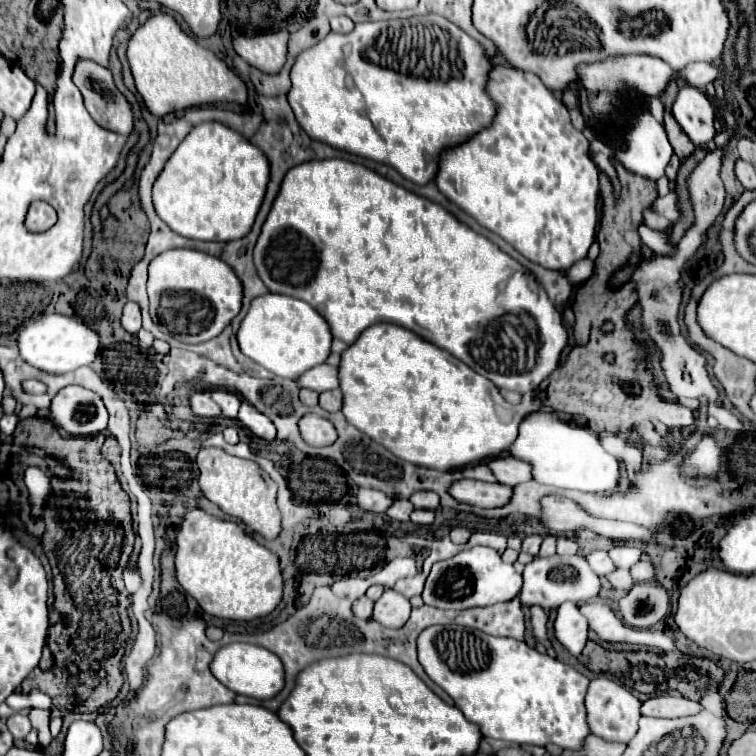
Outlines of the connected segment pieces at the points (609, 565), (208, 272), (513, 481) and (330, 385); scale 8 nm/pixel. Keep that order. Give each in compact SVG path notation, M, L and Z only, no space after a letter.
M594 551L594 553L590 553L586 559L588 559L590 567L594 567L594 571L596 571L600 577L606 577L608 573L616 571L616 565L612 563L612 559L608 557L606 551Z
M170 249L152 259L148 267L148 297L150 297L150 315L158 323L160 331L174 335L182 343L204 343L218 337L228 323L240 313L242 307L242 281L222 259L208 255L196 249Z
M498 457L498 459L492 459L488 463L488 467L492 469L492 473L496 475L496 479L504 485L518 485L518 483L526 483L526 481L532 481L532 465L526 463L526 461L520 461L516 457Z
M322 363L318 367L312 367L310 371L306 371L306 375L302 375L302 379L296 381L300 387L312 389L312 391L330 391L330 389L338 389L340 381L338 381L338 369Z

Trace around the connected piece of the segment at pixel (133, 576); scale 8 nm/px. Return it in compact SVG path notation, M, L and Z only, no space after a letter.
M128 563L126 569L124 569L124 585L126 585L126 591L130 595L134 595L140 585L142 585L142 577L140 577L140 571L138 571L138 563Z

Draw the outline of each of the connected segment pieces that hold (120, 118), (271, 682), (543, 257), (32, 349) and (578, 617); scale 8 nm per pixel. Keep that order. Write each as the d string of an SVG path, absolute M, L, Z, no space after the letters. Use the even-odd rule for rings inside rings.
M78 63L74 83L84 95L84 103L92 119L110 131L128 137L134 131L134 113L126 97L116 89L112 73L96 63ZM122 99L124 101L114 101Z
M230 643L222 647L214 661L212 661L212 673L214 677L224 683L228 689L232 689L238 695L248 695L254 699L272 699L284 689L284 665L278 655L272 651L260 647L260 645L250 645L250 643Z
M496 65L490 73L488 91L498 103L494 123L486 131L474 135L466 145L454 147L442 157L436 185L452 203L472 215L482 227L500 235L532 263L540 263L546 269L566 271L588 255L596 237L598 167L588 155L588 141L582 131L572 127L564 103L538 77L520 69ZM490 135L504 135L504 139L498 141L502 147L494 153L490 153Z
M42 313L28 320L19 329L18 347L26 363L48 373L70 373L78 367L90 365L96 359L96 355L100 353L100 335L90 329L80 317Z
M566 601L558 607L556 619L554 619L554 635L574 657L582 653L588 641L588 623L578 611L576 603Z

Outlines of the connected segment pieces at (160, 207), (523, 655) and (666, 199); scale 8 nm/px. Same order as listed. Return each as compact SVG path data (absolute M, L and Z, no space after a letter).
M208 121L194 127L154 183L154 207L176 233L202 241L234 241L250 233L270 181L266 155L232 127Z
M432 625L432 627L426 627L420 635L418 635L418 661L420 665L424 667L426 675L438 685L442 687L454 701L454 705L464 713L464 717L476 725L480 725L482 733L486 737L492 737L492 739L502 739L502 741L510 741L510 743L516 743L516 745L538 745L538 747L546 747L548 743L554 743L562 749L570 749L570 751L580 751L584 749L584 741L586 737L590 735L590 725L588 725L588 715L586 715L586 707L584 707L584 697L586 697L586 689L588 689L588 683L590 679L586 675L582 675L580 671L576 671L574 667L546 655L546 653L540 653L538 649L530 647L528 643L524 641L516 641L514 637L496 637L496 635L486 635L478 629L470 629L470 627L462 627L462 625Z
M670 191L664 197L658 197L652 205L656 209L656 213L664 215L670 223L678 223L680 221L680 211L678 211L678 195L676 191Z

